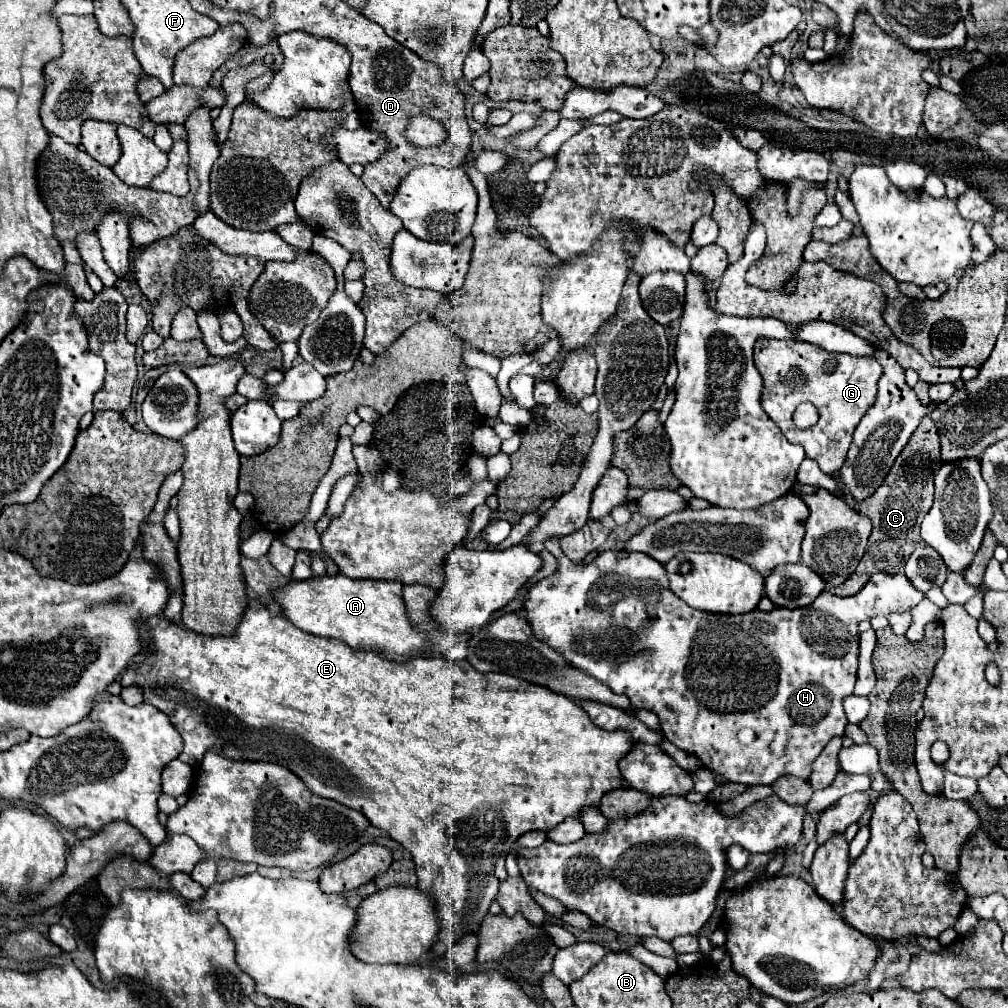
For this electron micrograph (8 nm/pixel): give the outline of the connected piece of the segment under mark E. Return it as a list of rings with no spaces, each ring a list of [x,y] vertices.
[[[252,599],[236,629],[236,635],[232,637],[198,635],[176,623],[166,623],[166,629],[164,625],[156,625],[152,627],[152,633],[154,653],[142,659],[142,663],[128,667],[128,671],[124,671],[122,675],[122,685],[140,685],[144,689],[144,699],[148,699],[148,703],[170,717],[172,725],[180,731],[184,739],[184,749],[178,759],[188,763],[190,767],[198,767],[206,749],[218,749],[230,759],[272,761],[296,773],[312,793],[336,799],[338,803],[344,803],[346,807],[364,813],[374,827],[386,831],[394,841],[410,851],[416,863],[418,891],[432,897],[432,901],[436,903],[436,915],[442,919],[444,931],[440,931],[438,941],[430,947],[430,959],[446,955],[466,933],[478,933],[490,903],[496,899],[500,881],[506,879],[506,869],[498,869],[496,861],[502,861],[504,855],[512,851],[520,835],[528,831],[548,831],[562,823],[566,817],[574,817],[580,821],[582,807],[600,807],[600,799],[606,793],[614,789],[630,789],[628,781],[618,769],[618,761],[632,749],[628,733],[608,733],[592,725],[584,709],[580,709],[580,705],[576,705],[572,699],[506,673],[480,673],[472,669],[466,659],[450,661],[446,657],[412,657],[404,663],[390,661],[374,651],[356,651],[342,641],[308,635],[306,631],[292,625],[286,617],[270,617],[268,609],[260,601]]]

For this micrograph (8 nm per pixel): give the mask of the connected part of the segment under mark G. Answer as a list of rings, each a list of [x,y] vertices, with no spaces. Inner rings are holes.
[[[790,339],[756,341],[754,361],[764,379],[764,411],[772,417],[772,421],[780,427],[790,443],[804,447],[806,457],[816,461],[826,475],[838,471],[846,461],[856,425],[876,401],[876,385],[882,377],[882,365],[874,357],[848,357],[844,353],[828,353],[810,343],[804,343],[800,351],[796,351],[796,341]],[[804,401],[818,409],[820,419],[808,429],[798,429],[792,421],[792,415],[794,409]]]

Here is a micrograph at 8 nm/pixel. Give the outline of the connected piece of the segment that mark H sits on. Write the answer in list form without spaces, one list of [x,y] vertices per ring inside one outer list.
[[[610,549],[598,553],[598,557],[588,563],[588,565],[574,565],[570,559],[560,555],[558,569],[556,573],[544,577],[542,581],[534,583],[530,591],[524,597],[522,611],[526,613],[526,619],[532,627],[532,633],[536,639],[546,643],[550,649],[558,651],[570,665],[576,669],[596,677],[600,683],[610,687],[618,695],[626,695],[632,701],[632,707],[636,709],[648,709],[654,711],[660,719],[660,729],[664,731],[664,737],[670,739],[670,743],[678,745],[680,749],[688,751],[690,755],[696,755],[706,767],[718,771],[714,773],[714,781],[718,785],[726,785],[728,779],[734,783],[744,783],[744,785],[772,785],[776,779],[792,775],[800,779],[808,779],[812,773],[812,763],[816,757],[822,753],[822,749],[828,745],[832,737],[842,737],[844,727],[848,723],[842,701],[852,695],[854,683],[856,683],[856,673],[858,673],[858,623],[864,619],[872,619],[874,615],[890,615],[890,613],[904,613],[910,611],[914,605],[920,603],[924,595],[904,577],[904,573],[898,575],[888,575],[888,573],[874,573],[866,587],[858,591],[852,597],[838,597],[832,595],[830,591],[822,591],[816,601],[804,609],[772,609],[772,611],[760,611],[754,609],[752,613],[746,615],[716,615],[716,613],[704,613],[698,609],[690,609],[680,597],[676,597],[668,589],[668,579],[664,577],[664,565],[652,559],[646,553],[638,551],[624,551],[624,549]]]

